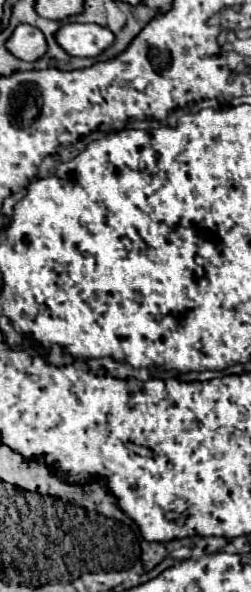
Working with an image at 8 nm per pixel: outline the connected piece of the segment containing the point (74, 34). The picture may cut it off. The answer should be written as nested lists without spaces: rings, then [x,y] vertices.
[[[63,24],[55,32],[59,46],[71,56],[97,56],[113,44],[113,32],[99,24]]]

